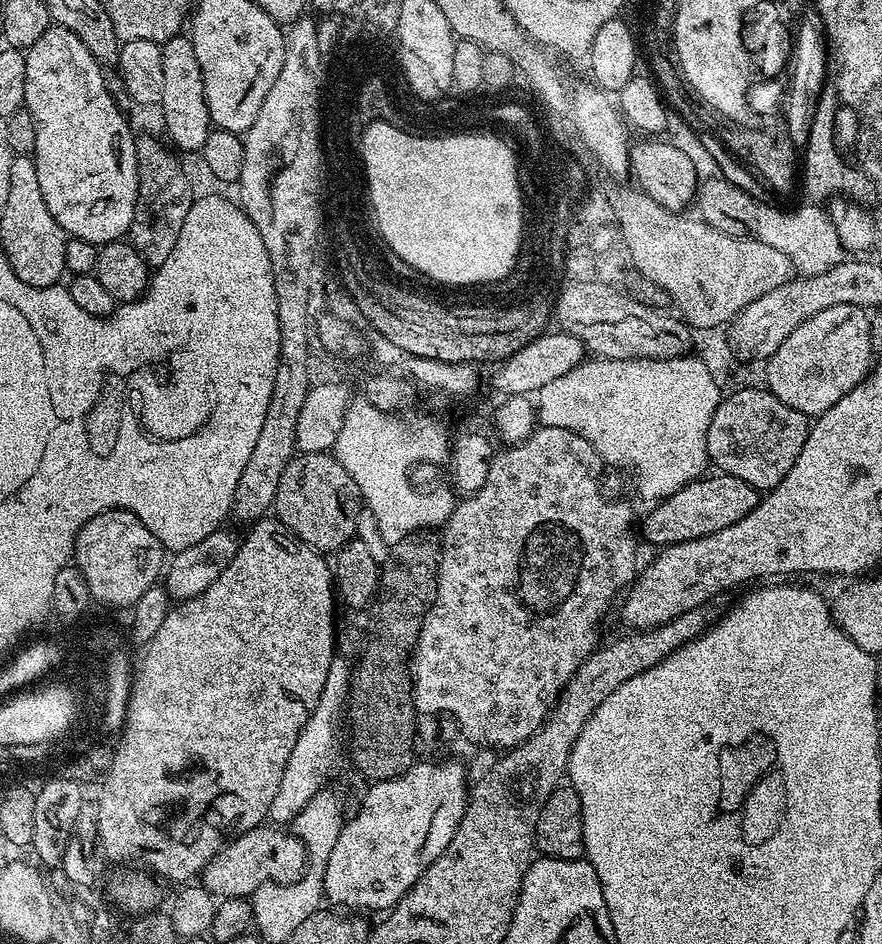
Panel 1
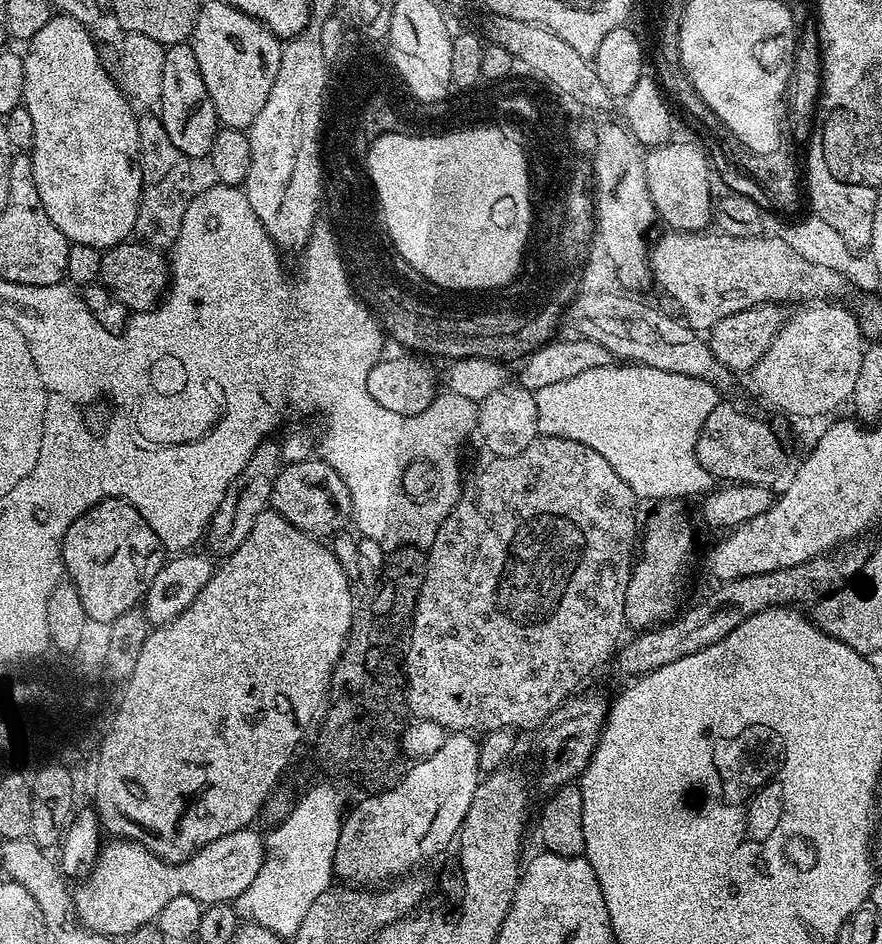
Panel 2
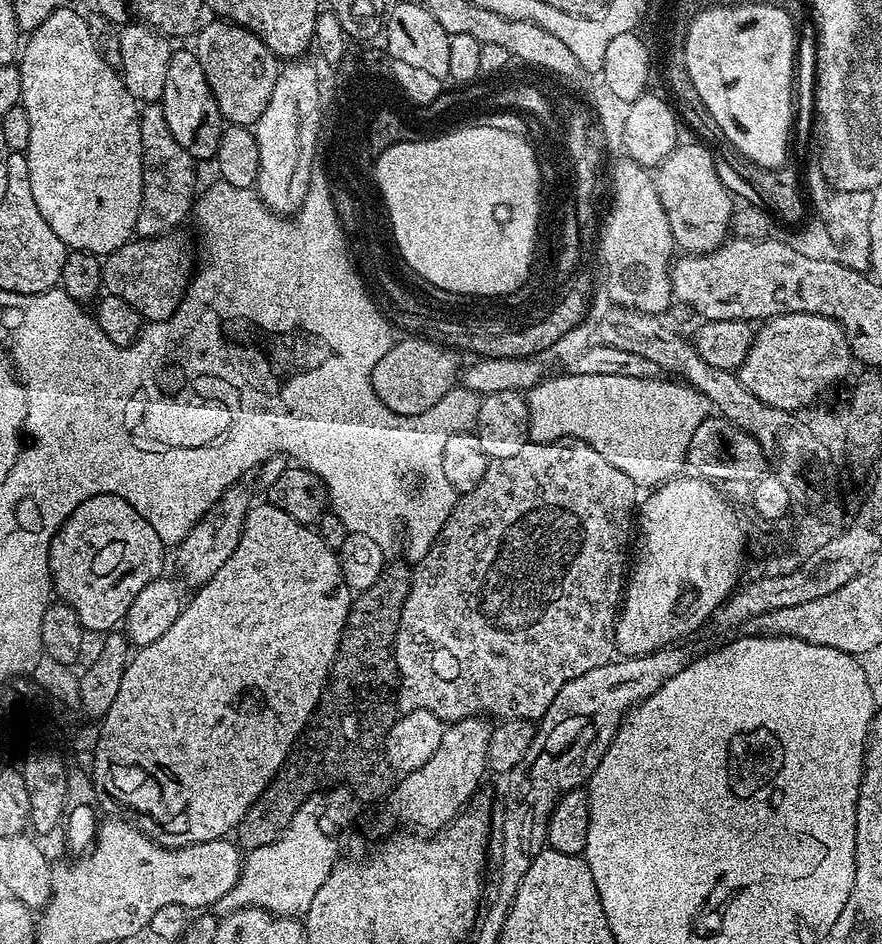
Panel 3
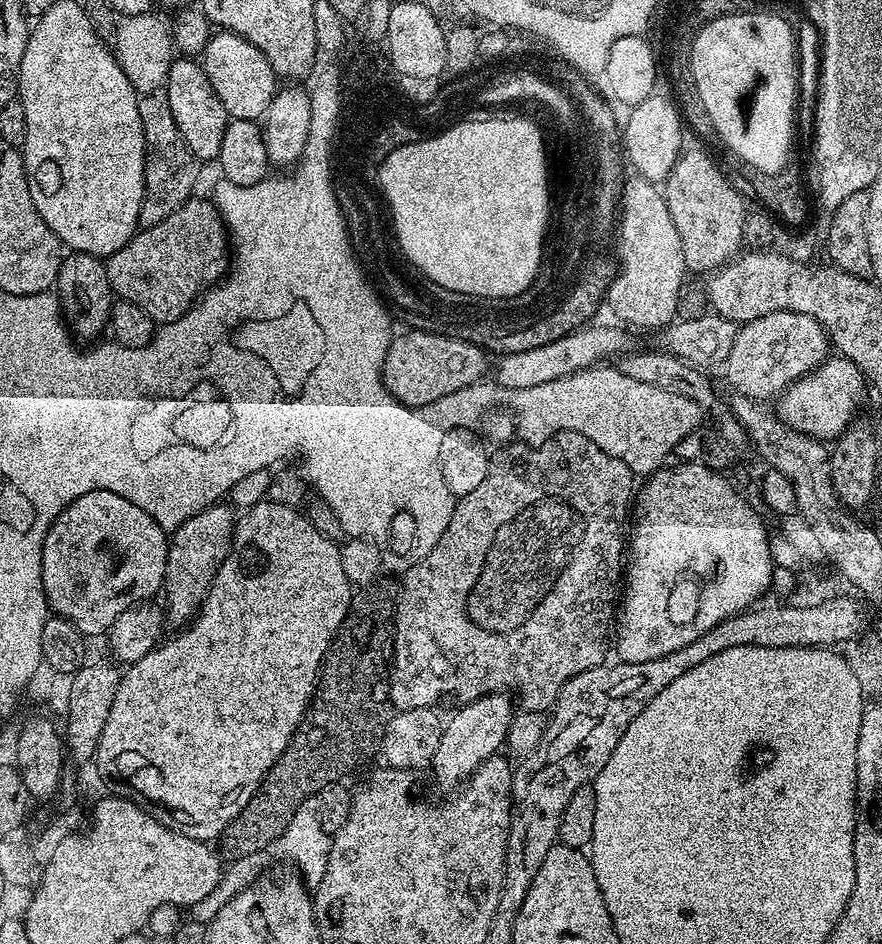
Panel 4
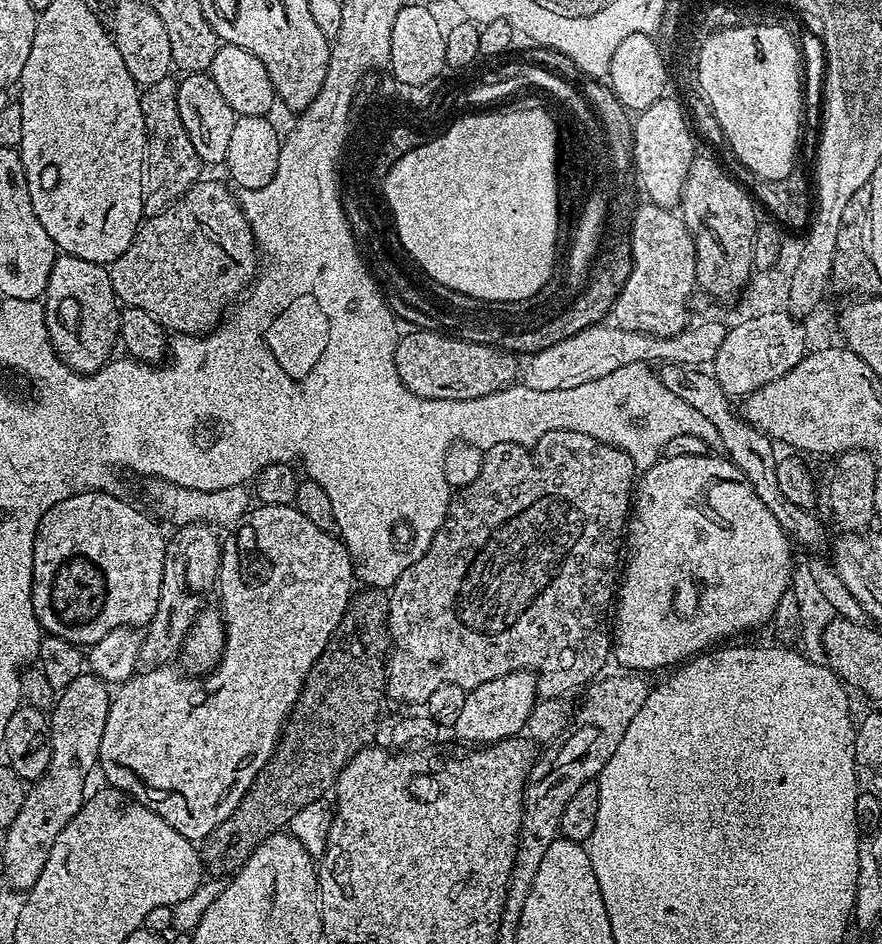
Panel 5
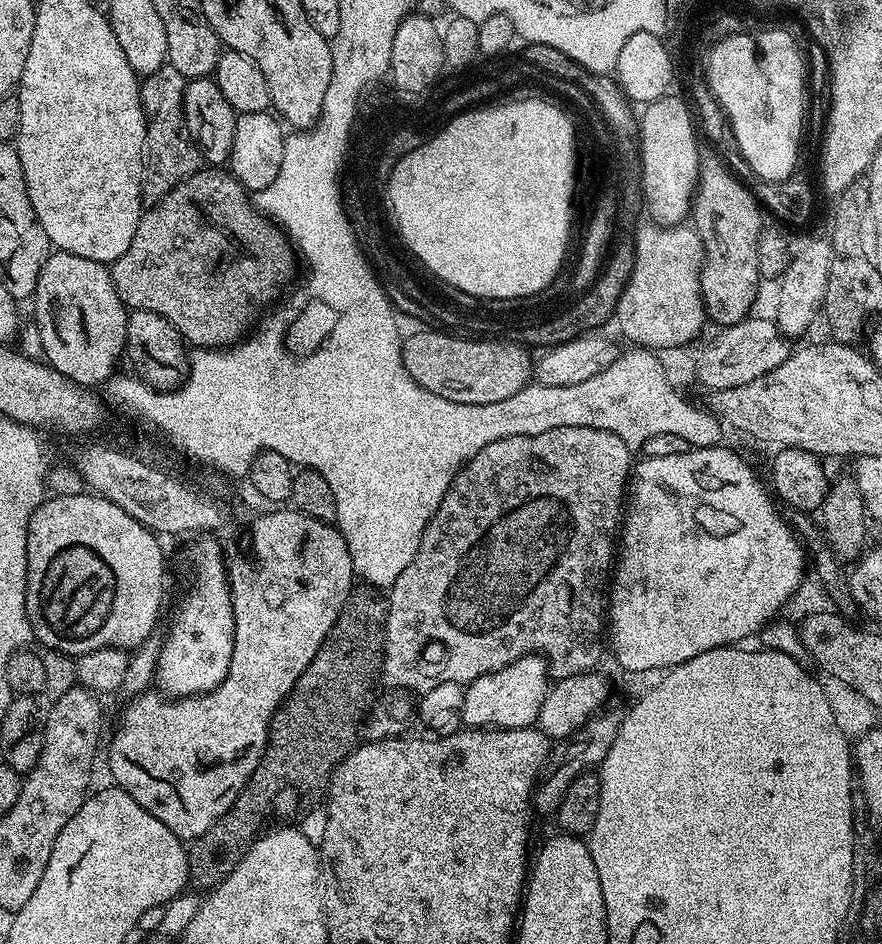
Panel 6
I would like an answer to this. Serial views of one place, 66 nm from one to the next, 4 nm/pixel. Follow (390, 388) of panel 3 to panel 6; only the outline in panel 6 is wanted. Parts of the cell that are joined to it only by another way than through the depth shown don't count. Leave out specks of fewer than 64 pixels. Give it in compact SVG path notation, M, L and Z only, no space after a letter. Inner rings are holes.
M439 331L416 332L403 341L404 365L410 378L430 390L430 394L463 404L504 402L533 379L534 360L528 357L527 347L491 338L461 338Z

